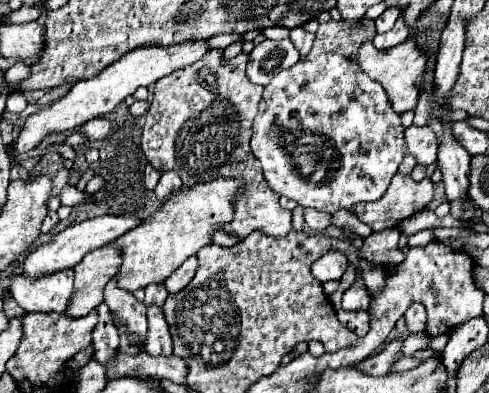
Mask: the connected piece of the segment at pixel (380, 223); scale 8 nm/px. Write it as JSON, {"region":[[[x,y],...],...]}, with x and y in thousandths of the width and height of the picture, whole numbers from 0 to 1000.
{"region":[[[810,443],[802,453],[802,468],[793,473],[789,494],[781,504],[773,504],[769,514],[736,514],[728,524],[720,524],[720,534],[732,545],[732,555],[740,565],[748,565],[765,590],[781,590],[789,580],[806,580],[814,575],[822,560],[847,550],[851,539],[867,534],[879,509],[883,509],[883,494],[888,494],[888,478],[883,478],[883,458],[879,453],[867,453],[863,463],[847,463],[838,448],[822,448],[822,443]]]}

